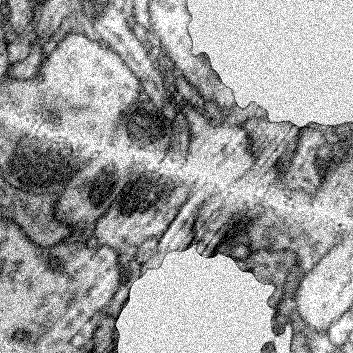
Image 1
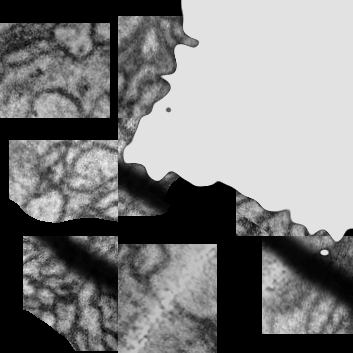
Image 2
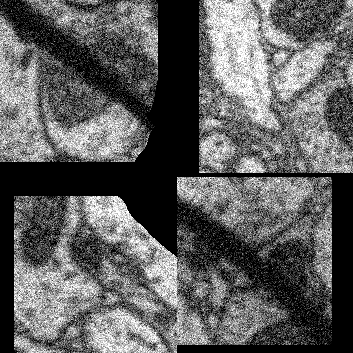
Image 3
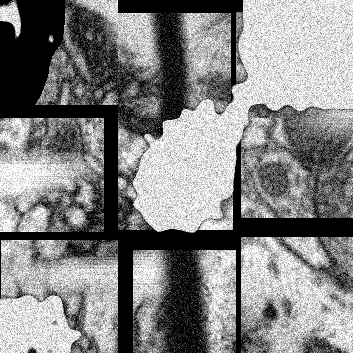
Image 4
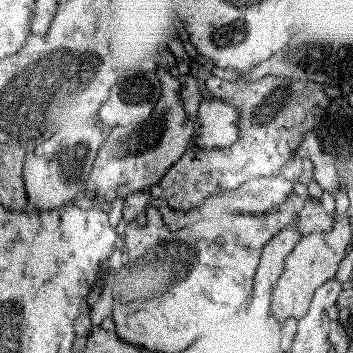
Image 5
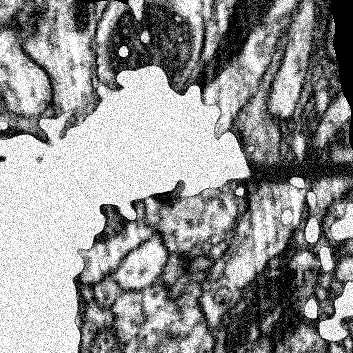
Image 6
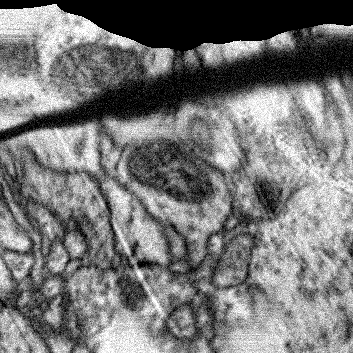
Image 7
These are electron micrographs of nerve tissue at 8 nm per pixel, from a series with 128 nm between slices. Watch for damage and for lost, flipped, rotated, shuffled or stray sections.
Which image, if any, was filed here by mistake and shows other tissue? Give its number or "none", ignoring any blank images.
2

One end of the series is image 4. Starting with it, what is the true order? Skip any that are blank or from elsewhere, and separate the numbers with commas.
4, 5, 1, 7, 6, 3

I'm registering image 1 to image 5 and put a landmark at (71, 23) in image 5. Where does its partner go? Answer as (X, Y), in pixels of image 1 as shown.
(62, 61)

